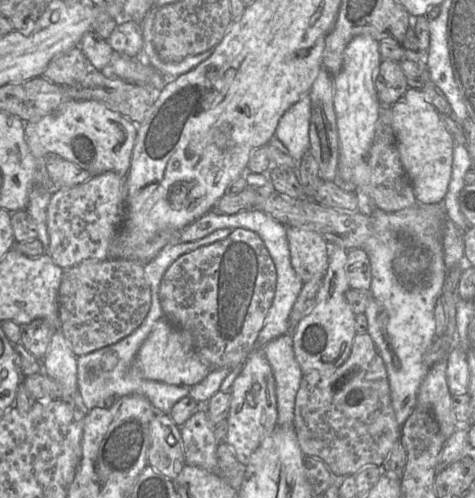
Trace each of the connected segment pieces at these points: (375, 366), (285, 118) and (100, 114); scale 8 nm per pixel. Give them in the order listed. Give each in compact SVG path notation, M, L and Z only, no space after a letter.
M368 332L356 334L348 359L333 374L322 375L317 370L312 370L303 374L300 388L296 397L294 410L294 428L303 454L306 457L312 456L321 458L328 465L331 472L337 476L345 477L348 475L356 475L361 469L367 468L368 466L382 466L396 442L401 439L402 426L396 419L396 414L392 405L391 391L385 363Z
M307 94L284 113L276 127L275 137L296 162L300 162L304 153L310 150L310 119L311 99Z
M66 100L54 111L40 119L25 122L26 141L36 158L58 155L74 163L79 168L86 170L91 176L100 175L105 172L115 172L126 177L130 168L136 135L136 124L96 100Z

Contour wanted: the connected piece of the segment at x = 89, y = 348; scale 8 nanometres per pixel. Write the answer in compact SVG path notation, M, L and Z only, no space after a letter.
M88 259L64 269L58 292L60 328L78 357L114 344L137 329L151 306L144 264L127 259Z

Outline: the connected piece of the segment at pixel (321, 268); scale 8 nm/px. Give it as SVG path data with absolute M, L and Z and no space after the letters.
M287 226L291 264L304 283L324 279L328 267L328 242L313 231Z

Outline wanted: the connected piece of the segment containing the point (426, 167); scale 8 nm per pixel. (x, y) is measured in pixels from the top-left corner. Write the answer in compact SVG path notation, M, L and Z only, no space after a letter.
M408 88L392 107L392 127L401 163L412 183L417 201L422 204L443 202L451 180L455 140L422 90Z

